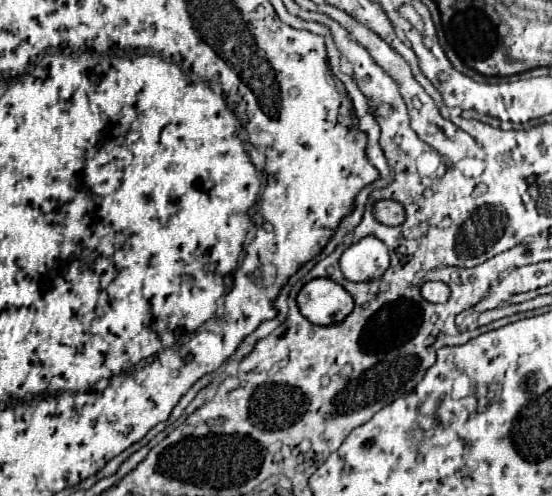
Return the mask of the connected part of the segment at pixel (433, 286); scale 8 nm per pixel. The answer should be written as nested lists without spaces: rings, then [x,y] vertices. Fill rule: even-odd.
[[[425,282],[421,286],[421,296],[429,302],[435,302],[435,304],[441,304],[441,302],[447,302],[449,300],[449,286],[445,282]]]

